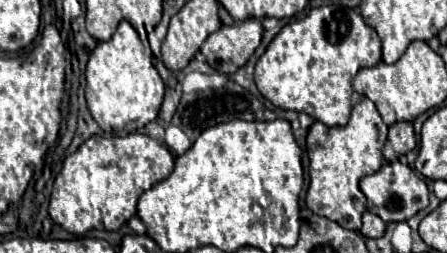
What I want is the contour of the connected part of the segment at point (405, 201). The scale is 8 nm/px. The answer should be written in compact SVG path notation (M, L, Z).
M385 162L381 170L373 176L365 176L359 182L363 194L367 196L367 210L377 214L383 222L401 222L409 220L413 214L423 210L429 204L427 184L403 162Z

